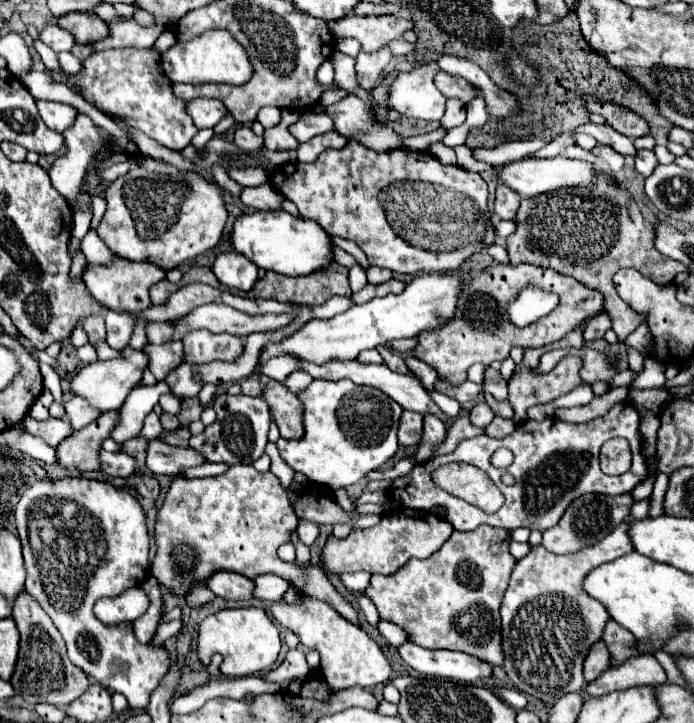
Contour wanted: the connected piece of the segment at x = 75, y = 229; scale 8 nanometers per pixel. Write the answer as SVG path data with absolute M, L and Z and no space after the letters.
M92 203L87 208L81 208L73 212L72 236L82 240L90 228L93 216Z

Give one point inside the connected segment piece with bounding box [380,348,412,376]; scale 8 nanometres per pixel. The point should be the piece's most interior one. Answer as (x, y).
(395, 362)

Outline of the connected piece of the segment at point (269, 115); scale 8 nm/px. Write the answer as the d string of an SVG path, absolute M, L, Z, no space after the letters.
M265 106L258 112L258 120L262 122L264 128L271 128L280 123L280 109L274 106Z

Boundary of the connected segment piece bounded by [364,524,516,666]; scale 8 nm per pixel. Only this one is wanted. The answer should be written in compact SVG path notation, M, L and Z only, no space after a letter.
M478 526L472 532L454 530L432 556L408 560L396 574L370 578L364 594L374 602L382 620L398 624L408 638L428 649L460 650L484 662L502 666L500 602L516 558L510 554L510 532Z

